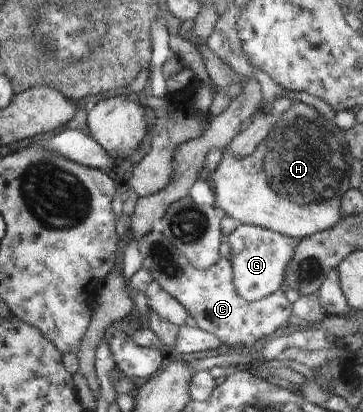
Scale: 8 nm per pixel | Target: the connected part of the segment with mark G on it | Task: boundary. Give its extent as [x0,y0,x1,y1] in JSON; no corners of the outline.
[228,224,299,302]

